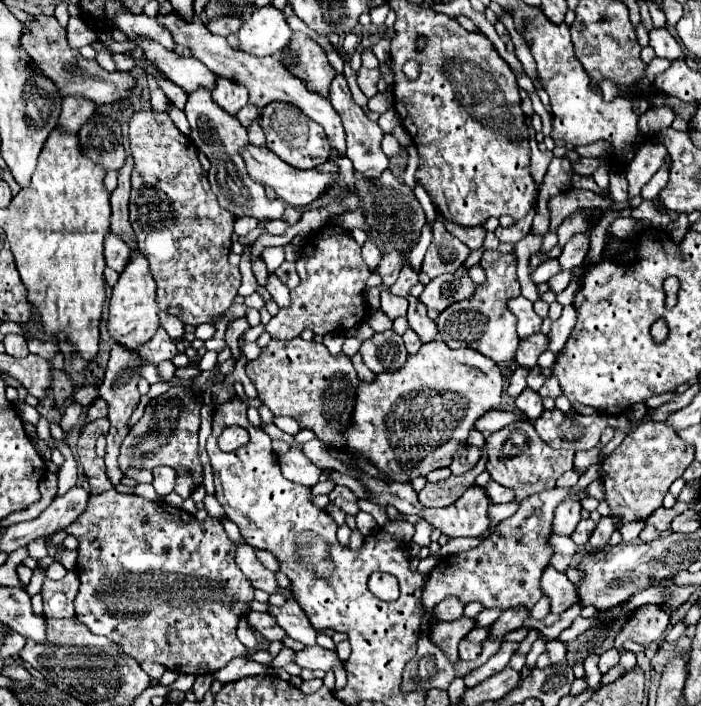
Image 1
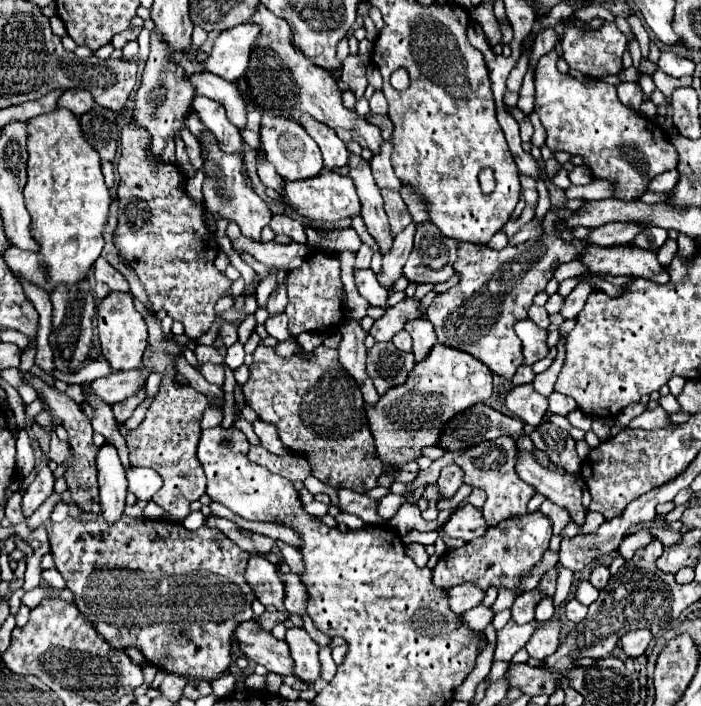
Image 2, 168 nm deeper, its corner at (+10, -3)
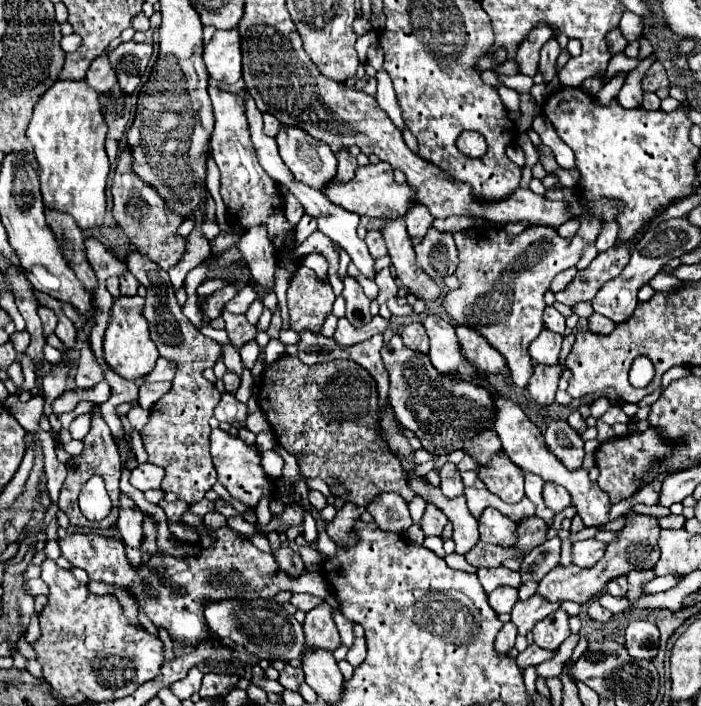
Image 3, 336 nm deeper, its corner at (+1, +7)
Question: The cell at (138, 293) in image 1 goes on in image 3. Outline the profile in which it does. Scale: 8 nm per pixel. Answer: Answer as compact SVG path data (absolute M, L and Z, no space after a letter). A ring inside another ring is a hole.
M121 296L115 300L111 308L111 320L105 330L105 342L103 342L103 358L109 364L113 372L117 372L125 380L141 380L151 372L151 366L155 366L159 354L155 344L149 338L147 320L143 320L143 298L141 296Z

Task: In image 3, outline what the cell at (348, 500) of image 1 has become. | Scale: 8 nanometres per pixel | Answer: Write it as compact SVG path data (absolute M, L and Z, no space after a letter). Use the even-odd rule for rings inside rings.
M381 494L369 506L367 512L373 516L375 524L381 530L405 534L407 528L413 524L409 506L399 494Z

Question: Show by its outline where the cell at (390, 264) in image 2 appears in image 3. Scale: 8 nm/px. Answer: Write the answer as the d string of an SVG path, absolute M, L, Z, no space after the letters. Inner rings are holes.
M415 204L411 208L411 212L405 216L405 222L407 222L407 232L409 236L425 236L427 230L431 228L431 212L427 210L427 206L421 206L421 204Z

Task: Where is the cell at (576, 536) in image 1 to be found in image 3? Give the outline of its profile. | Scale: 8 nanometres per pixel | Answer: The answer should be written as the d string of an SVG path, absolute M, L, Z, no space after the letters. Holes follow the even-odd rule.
M579 540L573 544L573 564L579 568L591 568L605 554L605 544L597 540Z

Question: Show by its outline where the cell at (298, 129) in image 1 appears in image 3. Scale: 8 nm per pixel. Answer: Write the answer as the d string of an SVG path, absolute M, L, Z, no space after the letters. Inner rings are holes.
M283 126L275 140L279 156L299 182L323 190L335 178L337 158L325 142L293 126Z

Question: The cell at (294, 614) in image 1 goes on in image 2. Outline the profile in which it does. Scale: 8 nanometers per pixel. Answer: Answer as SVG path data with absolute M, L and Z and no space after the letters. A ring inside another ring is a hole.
M292 626L286 630L286 642L294 658L294 676L304 680L308 686L314 686L320 676L318 662L318 644L306 634L304 628Z

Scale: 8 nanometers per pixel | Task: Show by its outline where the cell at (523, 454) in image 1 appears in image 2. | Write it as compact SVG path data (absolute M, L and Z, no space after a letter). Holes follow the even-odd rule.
M500 436L498 440L492 440L492 442L486 442L486 444L476 444L478 448L466 448L466 450L456 450L456 452L446 452L440 460L434 460L431 466L418 472L416 480L408 482L408 484L392 484L390 486L390 492L392 494L404 494L406 490L416 490L420 486L426 484L434 484L438 480L438 472L442 466L446 464L458 464L462 466L462 470L466 472L466 478L464 482L470 484L470 486L476 486L476 488L482 488L486 494L488 494L488 500L482 508L482 514L488 522L488 526L494 526L506 518L512 518L512 516L522 516L526 514L526 504L530 502L530 498L536 494L534 488L530 488L530 484L526 484L514 464L516 464L516 456L518 456L518 450L516 450L516 442L514 438L510 436Z

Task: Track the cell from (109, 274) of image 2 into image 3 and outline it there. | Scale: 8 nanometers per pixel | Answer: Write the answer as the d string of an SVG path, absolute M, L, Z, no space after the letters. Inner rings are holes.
M131 272L119 276L119 280L121 280L121 296L135 296L137 294L139 282L137 282L137 278Z

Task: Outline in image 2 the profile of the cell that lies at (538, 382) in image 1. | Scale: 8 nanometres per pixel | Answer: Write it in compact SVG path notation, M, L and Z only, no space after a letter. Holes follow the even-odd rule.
M565 339L559 340L556 346L557 355L552 366L550 366L546 372L542 372L534 376L532 386L534 386L534 390L536 390L536 392L540 392L540 394L544 394L544 396L550 396L550 394L552 394L552 390L554 390L554 382L556 382L556 376L558 376L558 372L560 372L564 363L565 344Z

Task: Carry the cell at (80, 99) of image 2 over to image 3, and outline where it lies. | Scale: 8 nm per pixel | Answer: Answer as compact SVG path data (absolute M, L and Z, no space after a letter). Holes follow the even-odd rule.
M101 54L99 58L95 58L91 62L91 68L85 76L87 84L91 88L95 88L97 92L107 92L111 90L111 86L117 82L117 76L115 76L115 70L113 66L109 64L109 56L107 54Z

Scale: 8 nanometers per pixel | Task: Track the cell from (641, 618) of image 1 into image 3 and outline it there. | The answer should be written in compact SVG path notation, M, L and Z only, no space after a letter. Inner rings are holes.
M635 620L625 628L625 648L633 658L653 660L659 652L659 630L651 622Z

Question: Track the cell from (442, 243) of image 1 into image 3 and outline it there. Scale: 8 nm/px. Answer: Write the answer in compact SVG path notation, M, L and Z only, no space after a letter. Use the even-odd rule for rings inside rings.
M429 228L427 236L419 246L415 246L417 264L423 268L427 276L431 276L435 282L443 282L445 276L451 276L457 268L457 248L451 234L437 232L435 228Z

